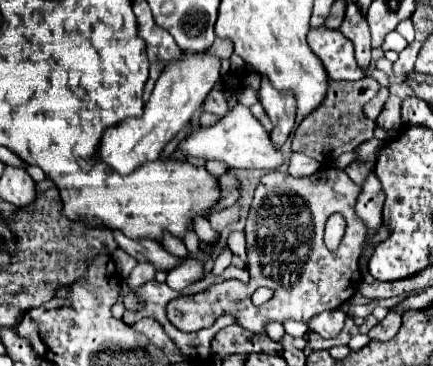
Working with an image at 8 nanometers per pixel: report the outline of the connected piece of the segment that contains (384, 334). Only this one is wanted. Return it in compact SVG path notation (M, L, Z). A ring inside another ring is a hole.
M389 312L381 322L377 322L369 330L369 338L371 340L389 340L399 332L399 328L401 328L401 314Z

